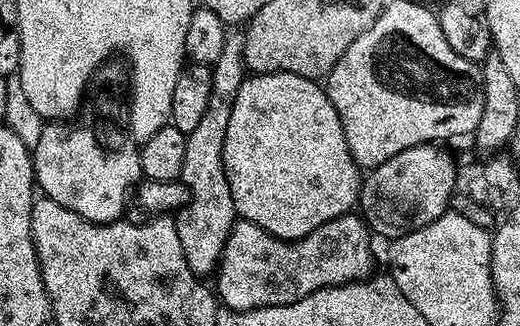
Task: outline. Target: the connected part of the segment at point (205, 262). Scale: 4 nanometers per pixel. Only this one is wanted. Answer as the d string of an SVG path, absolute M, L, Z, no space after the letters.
M229 32L226 47L222 47L222 55L218 55L210 68L210 103L194 131L186 134L186 155L182 159L180 180L188 186L188 201L174 217L178 239L182 239L182 251L186 254L186 263L190 263L190 271L194 271L201 279L207 278L207 273L217 272L232 224L238 220L234 199L230 195L230 183L226 179L224 140L234 99L238 99L238 87L242 87L246 76L244 39L239 32Z

